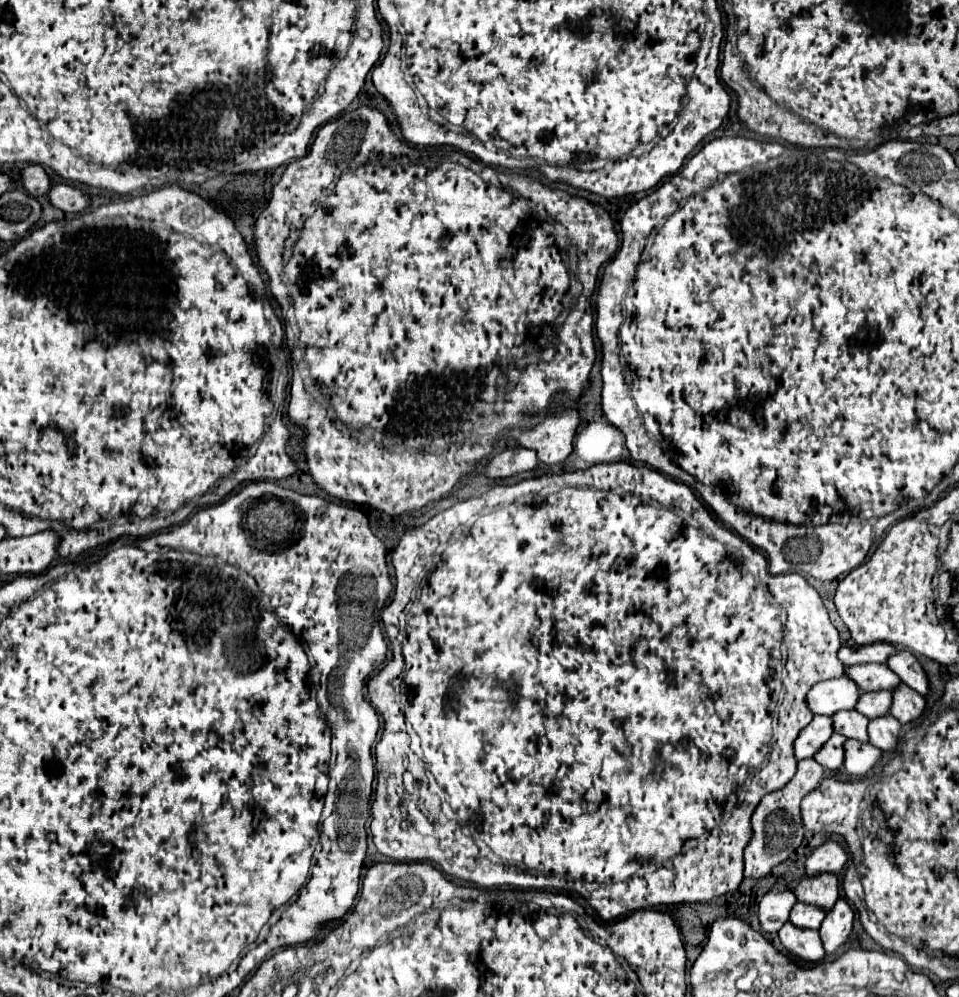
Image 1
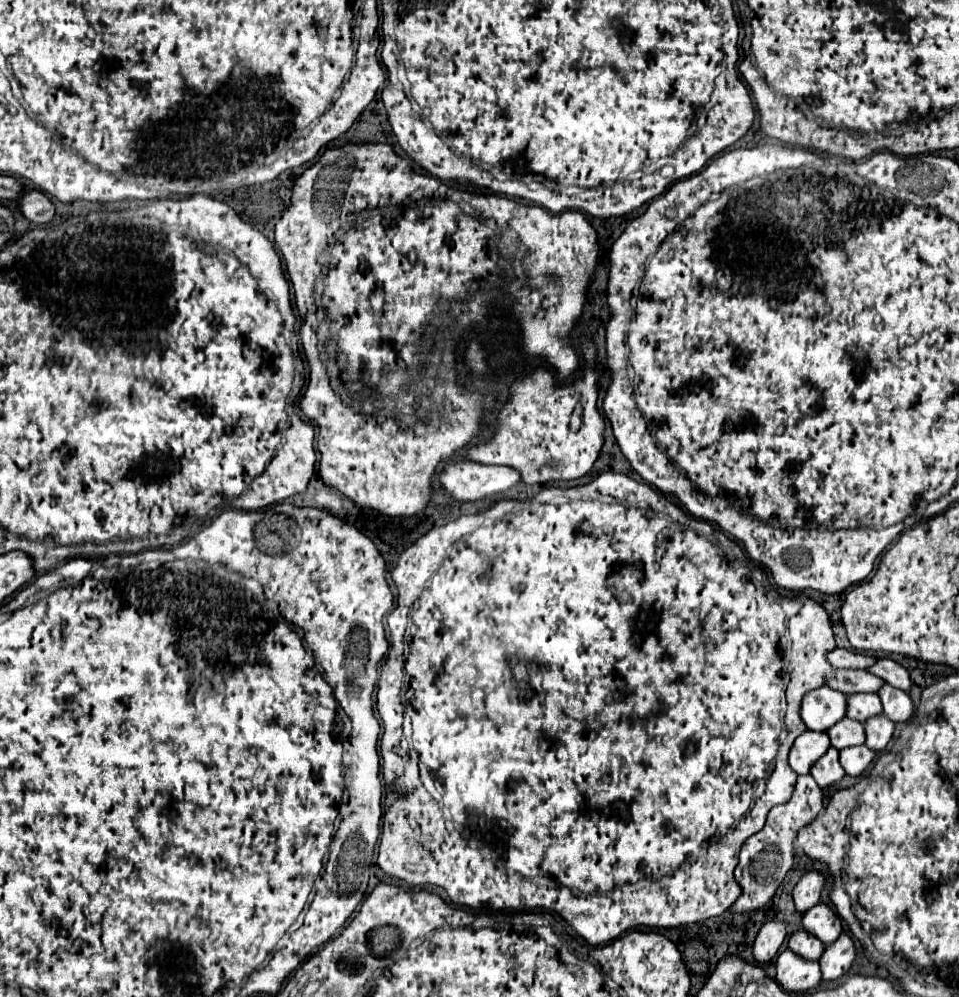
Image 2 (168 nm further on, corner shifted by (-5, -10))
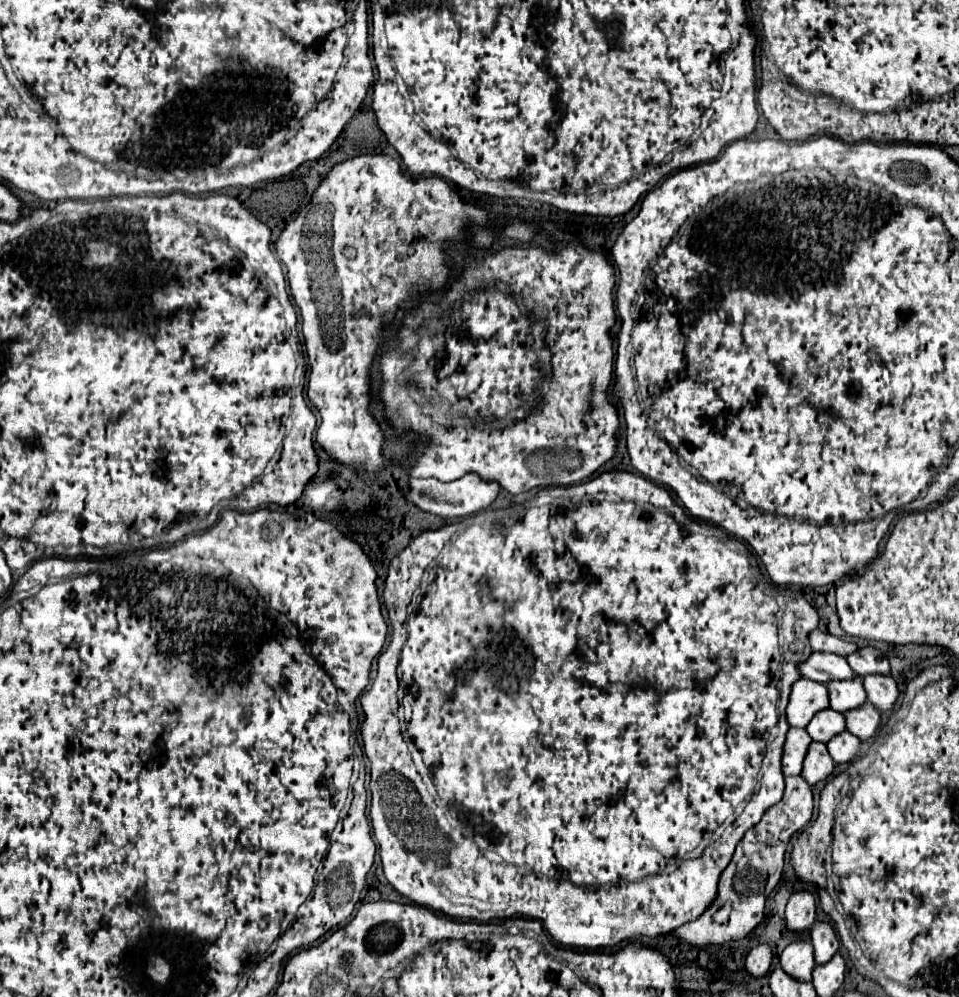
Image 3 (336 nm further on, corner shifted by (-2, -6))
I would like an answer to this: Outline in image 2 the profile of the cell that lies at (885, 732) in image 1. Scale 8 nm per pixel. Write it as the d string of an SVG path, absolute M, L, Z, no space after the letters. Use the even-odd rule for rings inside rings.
M875 715L863 721L863 729L865 729L865 745L873 751L883 751L893 737L895 725L885 715Z

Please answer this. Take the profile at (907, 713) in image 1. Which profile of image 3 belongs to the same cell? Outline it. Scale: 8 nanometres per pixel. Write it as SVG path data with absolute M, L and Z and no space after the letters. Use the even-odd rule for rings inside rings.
M866 675L864 689L868 693L868 703L872 703L880 711L892 711L894 703L900 695L896 681L888 675Z

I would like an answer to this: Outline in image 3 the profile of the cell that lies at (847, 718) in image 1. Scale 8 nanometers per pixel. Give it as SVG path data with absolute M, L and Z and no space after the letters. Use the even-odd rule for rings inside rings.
M824 709L814 715L814 719L808 723L806 731L814 741L830 741L830 737L836 737L838 733L846 731L846 719L842 713L834 709Z

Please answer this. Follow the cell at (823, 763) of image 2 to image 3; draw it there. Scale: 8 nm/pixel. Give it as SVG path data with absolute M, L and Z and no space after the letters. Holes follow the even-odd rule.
M824 743L810 745L810 749L806 753L806 759L804 759L802 777L810 785L816 785L816 783L824 781L832 771L834 771L834 759L830 757L826 745Z

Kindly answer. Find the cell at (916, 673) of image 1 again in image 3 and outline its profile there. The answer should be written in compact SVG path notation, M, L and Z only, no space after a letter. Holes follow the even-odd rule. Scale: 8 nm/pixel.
M864 647L864 649L858 649L856 653L852 653L850 657L846 657L848 665L860 675L872 675L872 673L878 673L878 675L890 675L890 663L884 655L880 655L878 649L874 647Z

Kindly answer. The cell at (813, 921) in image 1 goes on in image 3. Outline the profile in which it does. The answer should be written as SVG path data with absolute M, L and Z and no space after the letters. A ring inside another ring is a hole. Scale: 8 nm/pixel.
M792 941L780 955L780 965L786 973L790 973L792 977L800 979L800 981L810 981L810 973L816 965L814 961L814 947L810 945L810 941Z

